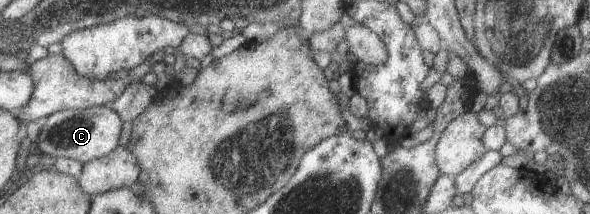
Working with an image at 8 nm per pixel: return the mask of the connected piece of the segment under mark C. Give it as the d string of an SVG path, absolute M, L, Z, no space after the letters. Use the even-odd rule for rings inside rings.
M93 106L86 110L69 108L52 113L41 122L39 153L56 158L75 158L83 163L101 159L116 150L123 131L123 118L107 106Z

